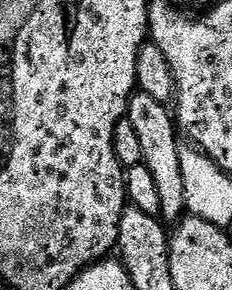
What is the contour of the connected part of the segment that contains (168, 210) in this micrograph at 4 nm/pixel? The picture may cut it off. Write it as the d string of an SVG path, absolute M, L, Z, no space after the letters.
M135 92L128 103L125 120L132 123L136 136L140 139L142 164L152 171L157 194L160 195L161 220L166 223L177 223L187 216L186 196L184 195L184 171L180 171L180 134L174 114L167 102L152 99L152 95Z

